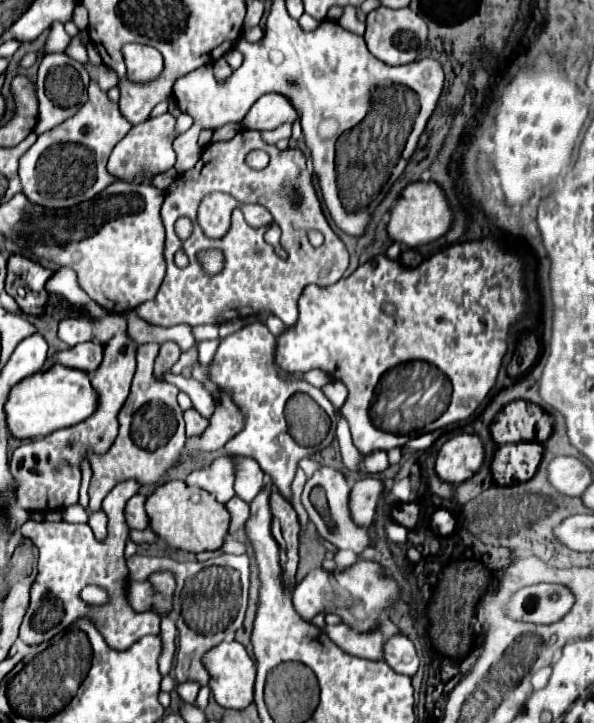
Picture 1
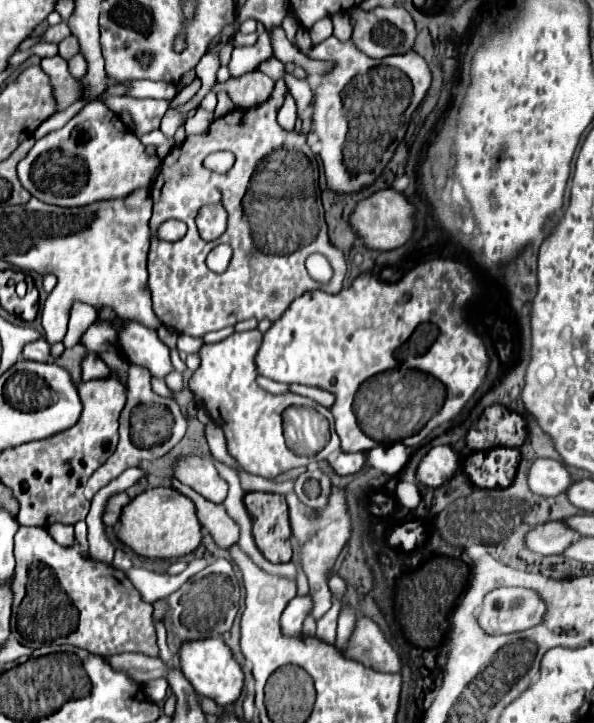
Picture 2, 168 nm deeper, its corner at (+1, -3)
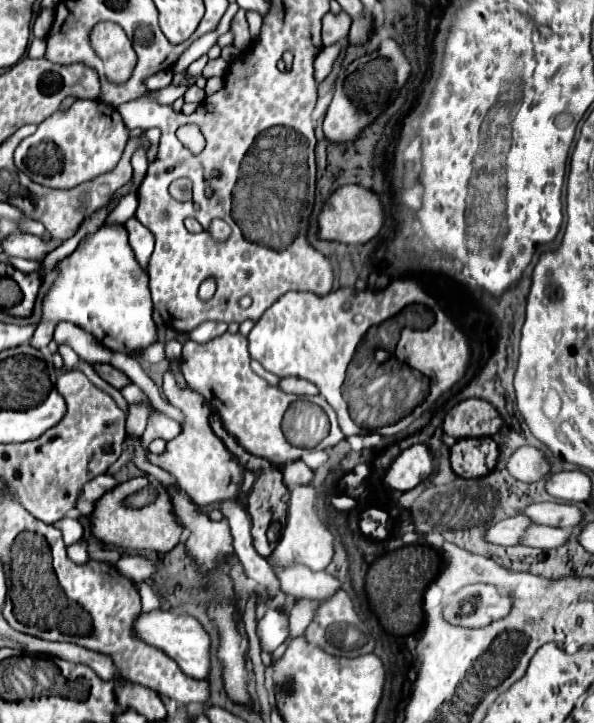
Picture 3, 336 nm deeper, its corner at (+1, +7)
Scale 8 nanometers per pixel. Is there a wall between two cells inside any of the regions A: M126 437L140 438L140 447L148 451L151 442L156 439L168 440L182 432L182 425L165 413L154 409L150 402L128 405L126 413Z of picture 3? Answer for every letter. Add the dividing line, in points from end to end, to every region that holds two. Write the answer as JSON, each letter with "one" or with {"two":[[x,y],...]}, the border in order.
{"A":{"two":[[154,409],[148,417],[144,432],[139,437]]}}

